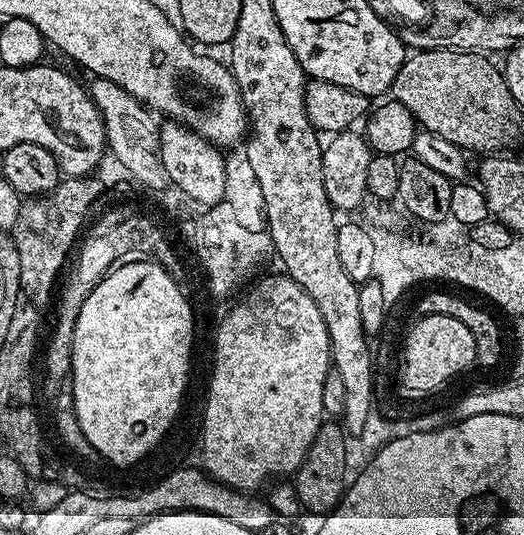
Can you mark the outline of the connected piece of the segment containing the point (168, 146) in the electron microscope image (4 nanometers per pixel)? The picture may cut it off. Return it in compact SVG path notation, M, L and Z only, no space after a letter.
M173 121L163 122L159 129L159 153L169 182L181 192L187 200L203 203L203 208L210 208L224 200L225 165L227 156L213 143L200 137L192 129Z

